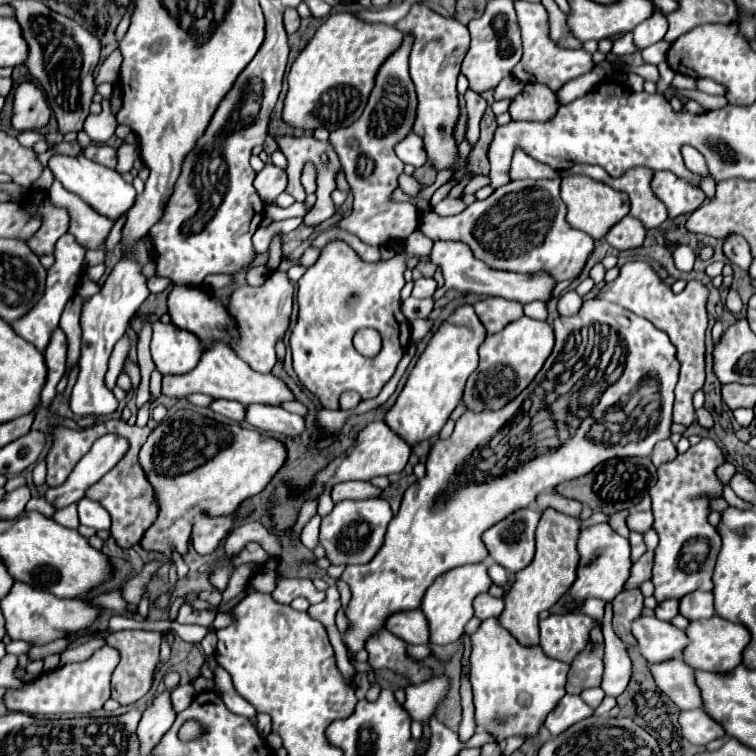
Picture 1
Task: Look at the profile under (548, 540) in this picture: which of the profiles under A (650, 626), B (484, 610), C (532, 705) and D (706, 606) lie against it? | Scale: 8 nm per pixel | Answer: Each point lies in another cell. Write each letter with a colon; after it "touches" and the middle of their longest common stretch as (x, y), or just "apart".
A: apart
B: touches (503, 608)
C: touches (514, 635)
D: apart

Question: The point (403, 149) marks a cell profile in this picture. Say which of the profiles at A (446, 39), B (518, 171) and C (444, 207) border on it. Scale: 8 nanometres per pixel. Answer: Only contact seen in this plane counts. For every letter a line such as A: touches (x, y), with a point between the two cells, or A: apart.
A: touches (423, 143)
B: apart
C: apart

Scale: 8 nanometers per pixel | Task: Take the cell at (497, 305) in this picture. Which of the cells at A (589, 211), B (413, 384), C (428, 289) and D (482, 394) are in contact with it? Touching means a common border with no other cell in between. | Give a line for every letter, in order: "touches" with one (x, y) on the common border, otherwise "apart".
A: apart
B: touches (479, 321)
C: apart
D: touches (505, 326)

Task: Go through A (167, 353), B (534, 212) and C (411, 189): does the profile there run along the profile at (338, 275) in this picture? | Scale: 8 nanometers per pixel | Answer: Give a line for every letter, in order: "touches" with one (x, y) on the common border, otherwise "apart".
A: apart
B: touches (425, 234)
C: apart

